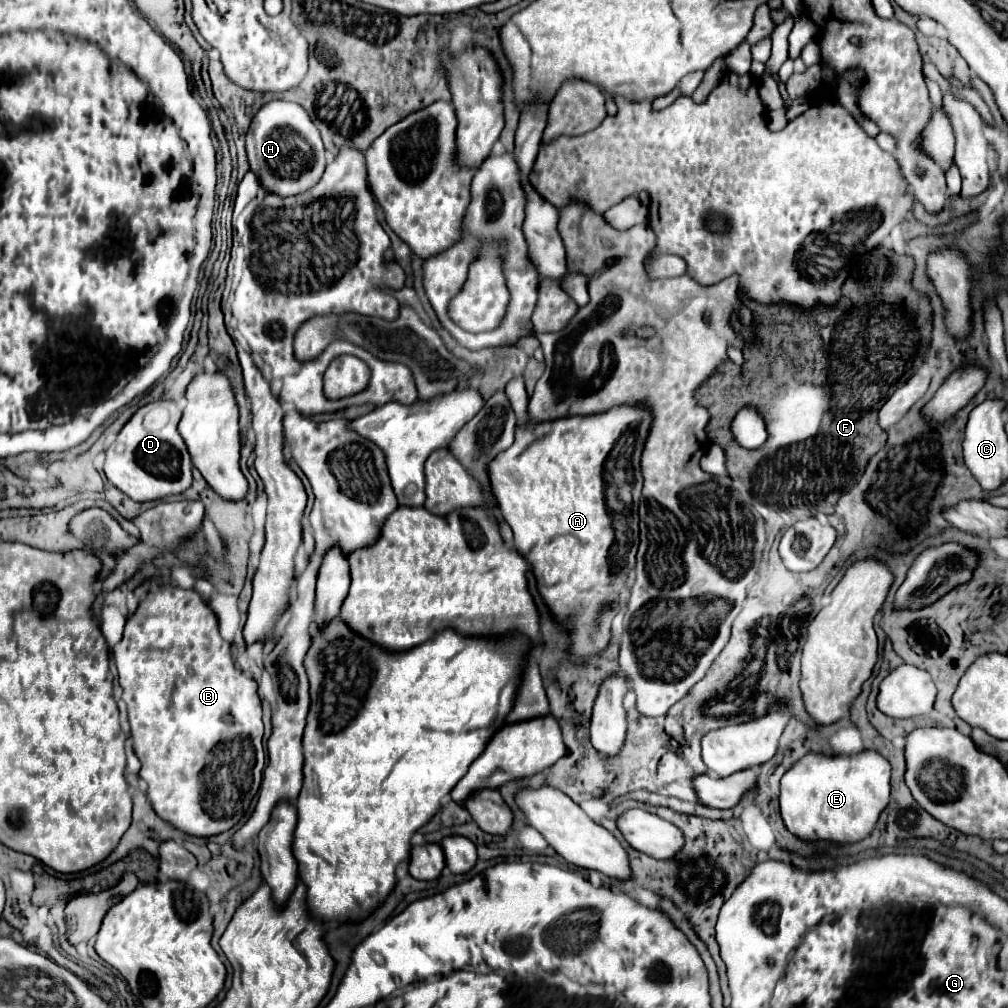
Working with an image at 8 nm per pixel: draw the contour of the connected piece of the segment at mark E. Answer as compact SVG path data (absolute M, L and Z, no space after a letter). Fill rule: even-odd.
M861 751L851 757L805 755L781 779L781 817L785 827L803 841L829 841L837 845L857 843L871 835L881 811L889 803L891 765L877 751Z

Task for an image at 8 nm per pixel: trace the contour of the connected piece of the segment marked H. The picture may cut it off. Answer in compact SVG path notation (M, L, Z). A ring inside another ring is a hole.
M271 101L259 109L247 133L247 155L251 171L263 187L281 197L307 191L325 171L325 149L319 129L301 105L289 101Z

